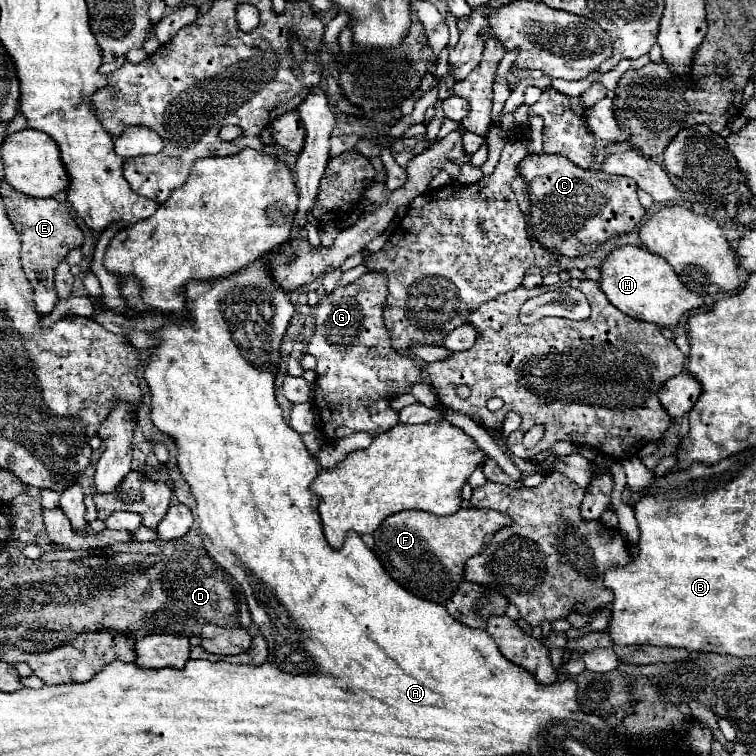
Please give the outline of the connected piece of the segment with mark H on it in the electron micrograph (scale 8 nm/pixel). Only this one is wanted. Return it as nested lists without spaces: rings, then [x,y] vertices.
[[[638,246],[616,248],[602,262],[600,272],[602,272],[600,288],[606,294],[606,298],[610,300],[610,304],[614,304],[620,312],[624,312],[626,316],[636,318],[636,320],[652,322],[662,328],[678,326],[680,320],[690,310],[704,306],[702,296],[690,292],[680,282],[680,278],[672,270],[672,266],[662,256],[656,256],[656,254],[652,254],[644,248],[638,248]]]

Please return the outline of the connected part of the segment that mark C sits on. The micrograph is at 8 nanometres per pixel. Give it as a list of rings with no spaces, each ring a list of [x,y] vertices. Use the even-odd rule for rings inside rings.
[[[528,154],[518,162],[518,174],[528,186],[528,238],[556,256],[586,256],[606,240],[634,232],[646,216],[632,178],[582,170],[562,154]]]

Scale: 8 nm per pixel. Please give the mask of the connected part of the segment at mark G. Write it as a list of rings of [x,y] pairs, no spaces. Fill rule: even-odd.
[[[370,272],[344,288],[326,294],[316,308],[316,330],[306,352],[316,358],[314,406],[320,416],[320,432],[328,440],[340,440],[356,432],[380,436],[398,424],[398,410],[390,404],[414,384],[424,382],[422,370],[410,356],[400,356],[390,346],[382,308],[386,300],[386,276]]]

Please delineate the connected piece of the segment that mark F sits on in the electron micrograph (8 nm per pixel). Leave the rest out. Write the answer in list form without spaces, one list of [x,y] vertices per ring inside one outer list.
[[[460,508],[452,516],[436,516],[420,510],[402,510],[388,516],[374,532],[374,554],[384,570],[418,598],[446,604],[464,580],[466,560],[480,554],[496,530],[512,524],[506,514],[486,508]]]

